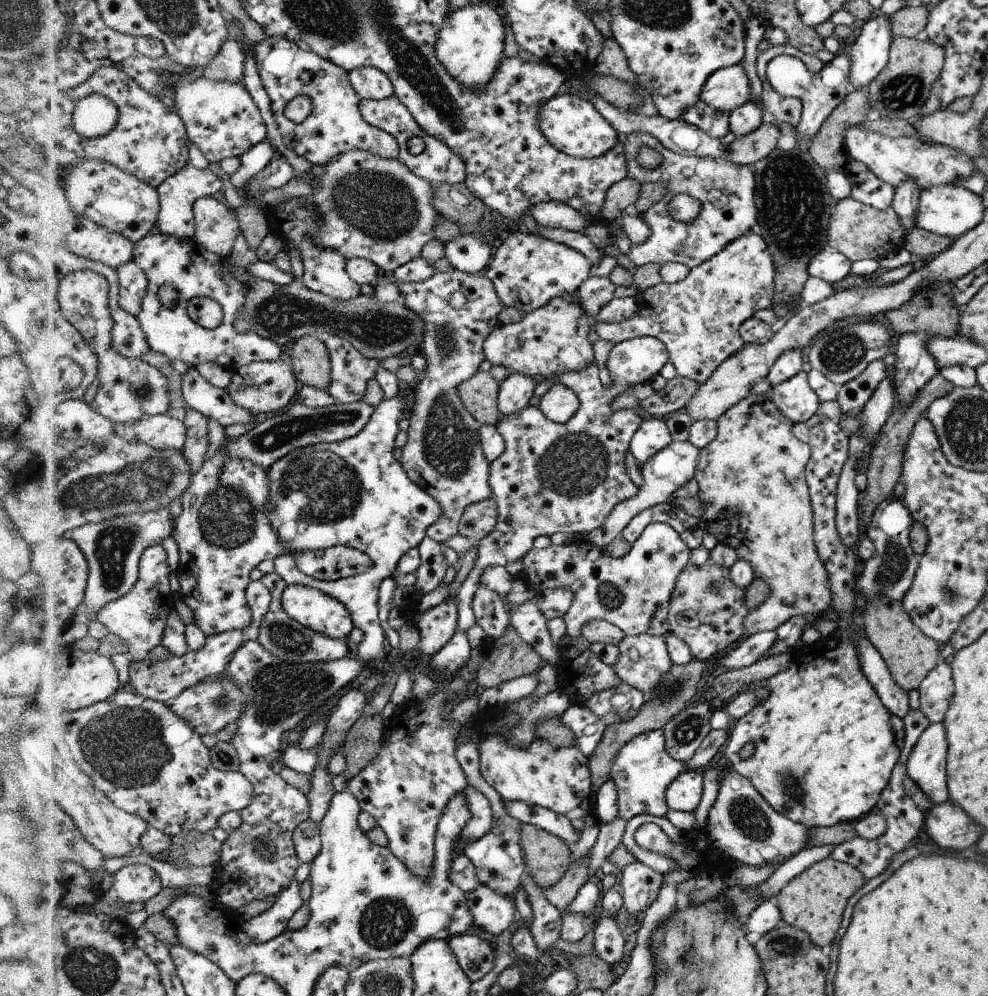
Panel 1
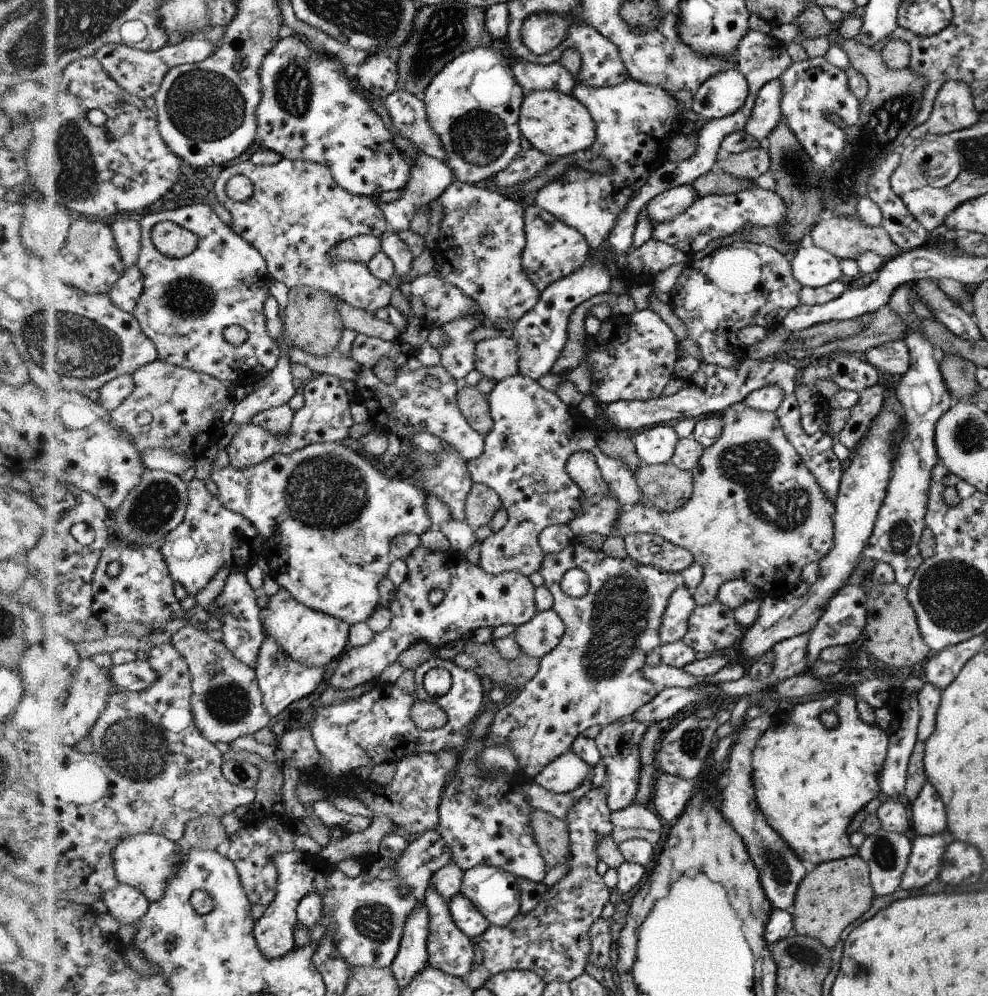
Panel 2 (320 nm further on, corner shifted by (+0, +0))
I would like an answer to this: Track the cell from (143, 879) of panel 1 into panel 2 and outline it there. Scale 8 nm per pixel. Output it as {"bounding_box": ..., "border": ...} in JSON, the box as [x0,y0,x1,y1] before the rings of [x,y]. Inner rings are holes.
{"bounding_box":[102,883,151,926],"border":[[[121,883],[110,893],[106,893],[102,900],[112,913],[124,926],[132,926],[142,920],[151,907],[151,900],[138,887]]]}

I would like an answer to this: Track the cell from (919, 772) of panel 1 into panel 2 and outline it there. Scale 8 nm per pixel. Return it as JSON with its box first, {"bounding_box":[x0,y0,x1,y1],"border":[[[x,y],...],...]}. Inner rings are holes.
{"bounding_box":[909,782,946,837],"border":[[[926,782],[918,798],[909,804],[912,820],[911,831],[922,837],[942,835],[946,830],[944,804],[938,798],[932,783]]]}

